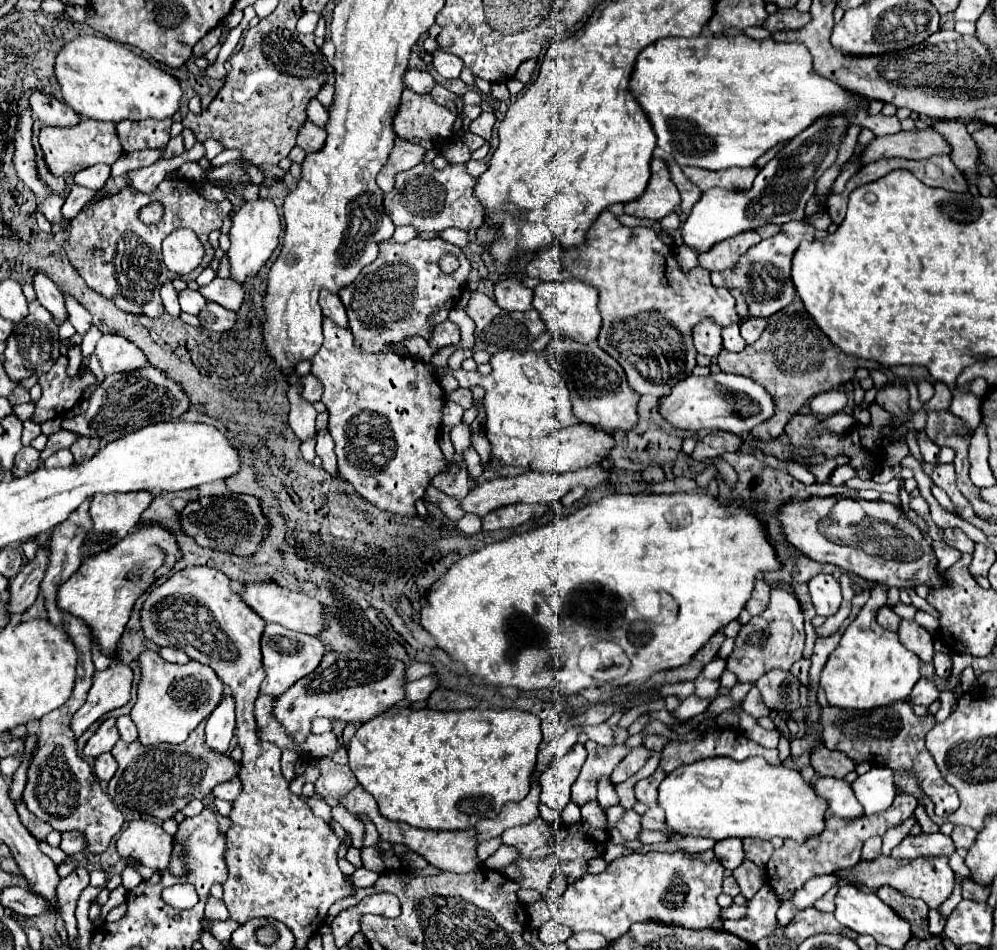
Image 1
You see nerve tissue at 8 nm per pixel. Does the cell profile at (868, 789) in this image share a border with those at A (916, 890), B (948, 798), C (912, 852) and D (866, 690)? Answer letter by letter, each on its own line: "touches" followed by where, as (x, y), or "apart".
A: apart
B: touches (884, 765)
C: apart
D: apart

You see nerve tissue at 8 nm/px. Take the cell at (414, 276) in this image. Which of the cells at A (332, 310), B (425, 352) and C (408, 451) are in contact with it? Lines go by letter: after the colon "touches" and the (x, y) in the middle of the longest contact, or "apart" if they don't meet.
A: touches (345, 309)
B: touches (414, 335)
C: touches (357, 345)

